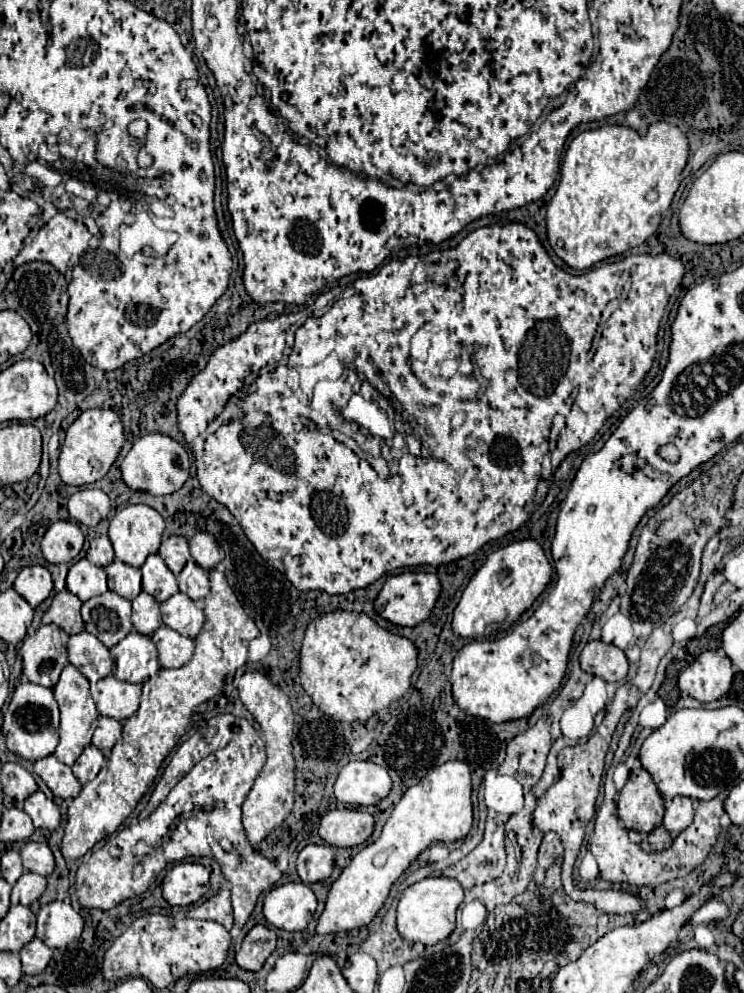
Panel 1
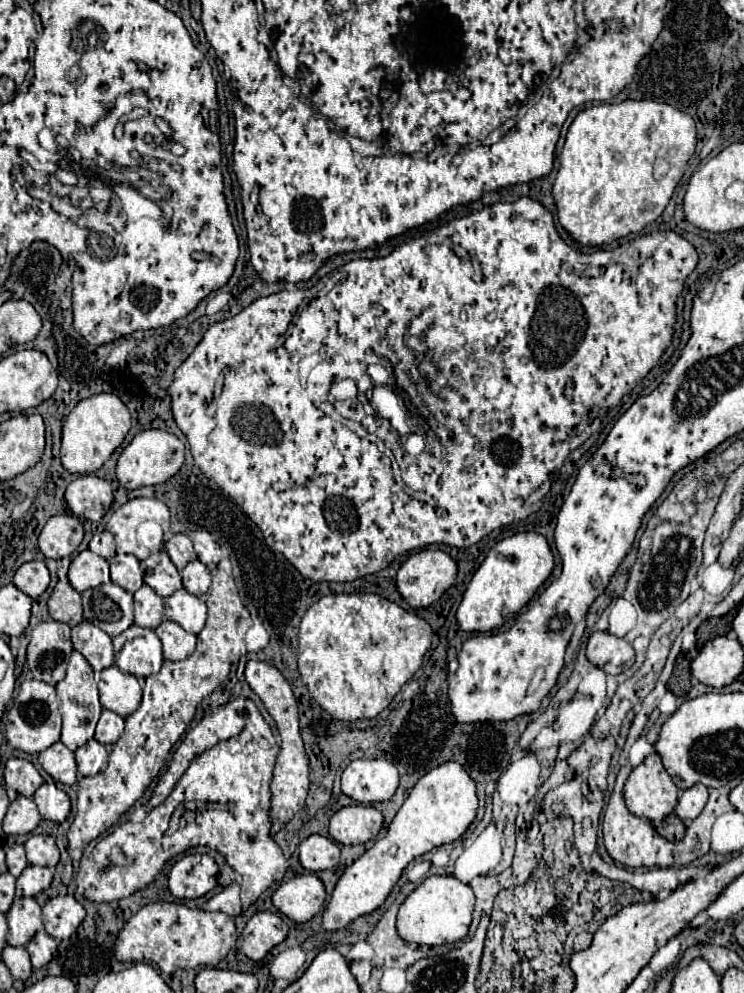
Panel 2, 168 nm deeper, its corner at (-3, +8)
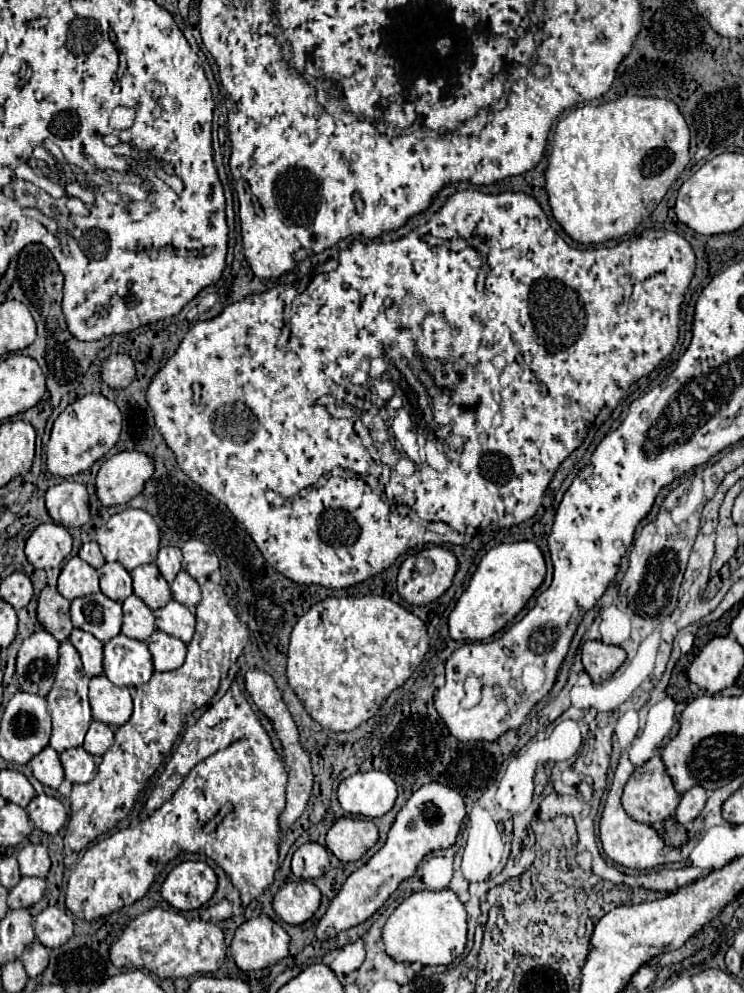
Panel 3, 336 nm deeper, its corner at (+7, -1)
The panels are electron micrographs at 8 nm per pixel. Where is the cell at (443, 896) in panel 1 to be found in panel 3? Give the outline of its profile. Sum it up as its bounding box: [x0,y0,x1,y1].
[382,891,466,965]

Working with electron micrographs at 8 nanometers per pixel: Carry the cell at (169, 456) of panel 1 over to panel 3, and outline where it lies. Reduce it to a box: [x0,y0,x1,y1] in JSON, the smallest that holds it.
[96,451,152,507]

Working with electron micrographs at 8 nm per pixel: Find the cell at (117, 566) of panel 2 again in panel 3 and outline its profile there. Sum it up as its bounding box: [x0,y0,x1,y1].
[100,563,132,603]

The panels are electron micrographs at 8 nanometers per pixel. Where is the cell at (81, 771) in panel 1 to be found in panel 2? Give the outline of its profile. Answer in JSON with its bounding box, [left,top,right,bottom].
[74,740,108,776]

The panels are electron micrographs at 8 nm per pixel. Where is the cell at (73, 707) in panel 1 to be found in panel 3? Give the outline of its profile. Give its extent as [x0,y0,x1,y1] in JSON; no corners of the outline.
[46,641,92,753]

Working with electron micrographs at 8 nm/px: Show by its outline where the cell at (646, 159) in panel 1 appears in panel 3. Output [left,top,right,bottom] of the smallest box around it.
[546,97,690,245]

